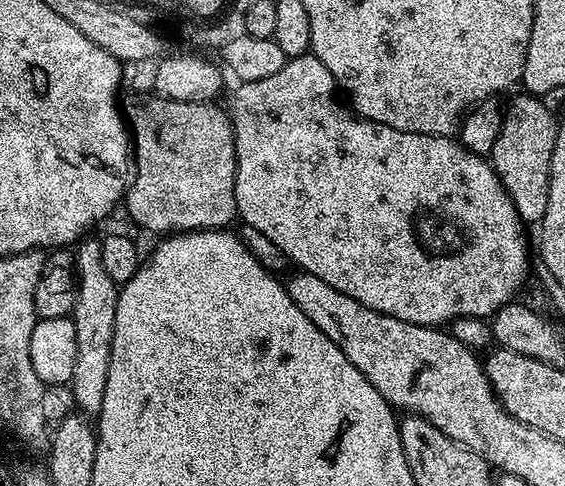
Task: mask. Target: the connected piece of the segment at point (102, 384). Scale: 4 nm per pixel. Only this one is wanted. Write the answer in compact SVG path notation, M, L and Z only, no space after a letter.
M85 237L76 244L77 300L71 316L75 325L75 373L71 380L76 410L86 417L101 414L103 389L107 389L107 369L111 365L111 337L115 331L115 305L119 285L111 281L103 266L101 239Z

